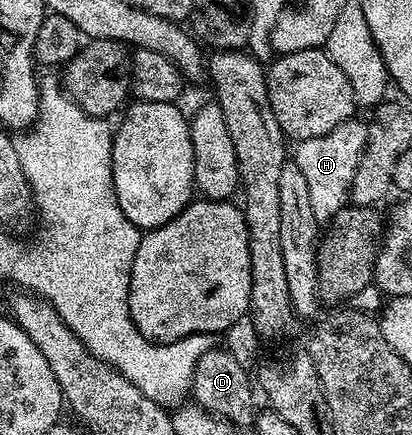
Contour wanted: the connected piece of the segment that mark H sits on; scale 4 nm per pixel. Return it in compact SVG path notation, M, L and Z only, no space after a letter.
M356 116L350 117L342 124L338 124L338 128L326 132L326 136L295 143L294 161L298 168L302 168L302 176L306 180L306 185L310 191L310 208L314 208L317 223L331 223L332 217L342 207L349 205L354 172L358 172L358 164L362 160L364 149L368 143L369 123L367 121L359 122L358 119L359 117Z

